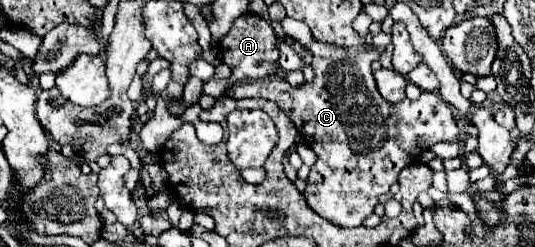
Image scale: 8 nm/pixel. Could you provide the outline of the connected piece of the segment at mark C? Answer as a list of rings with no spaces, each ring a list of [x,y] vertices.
[[[292,22],[292,38],[306,44],[312,52],[314,80],[302,82],[302,86],[290,86],[280,76],[236,82],[222,96],[236,100],[266,98],[288,112],[302,142],[318,156],[306,178],[304,198],[308,206],[340,228],[362,226],[374,212],[380,196],[390,192],[390,186],[410,162],[438,142],[456,142],[460,130],[450,106],[432,92],[422,92],[414,102],[408,98],[400,104],[386,102],[376,90],[370,70],[372,60],[380,58],[374,44],[364,54],[348,54],[344,48],[316,42],[302,22]]]

